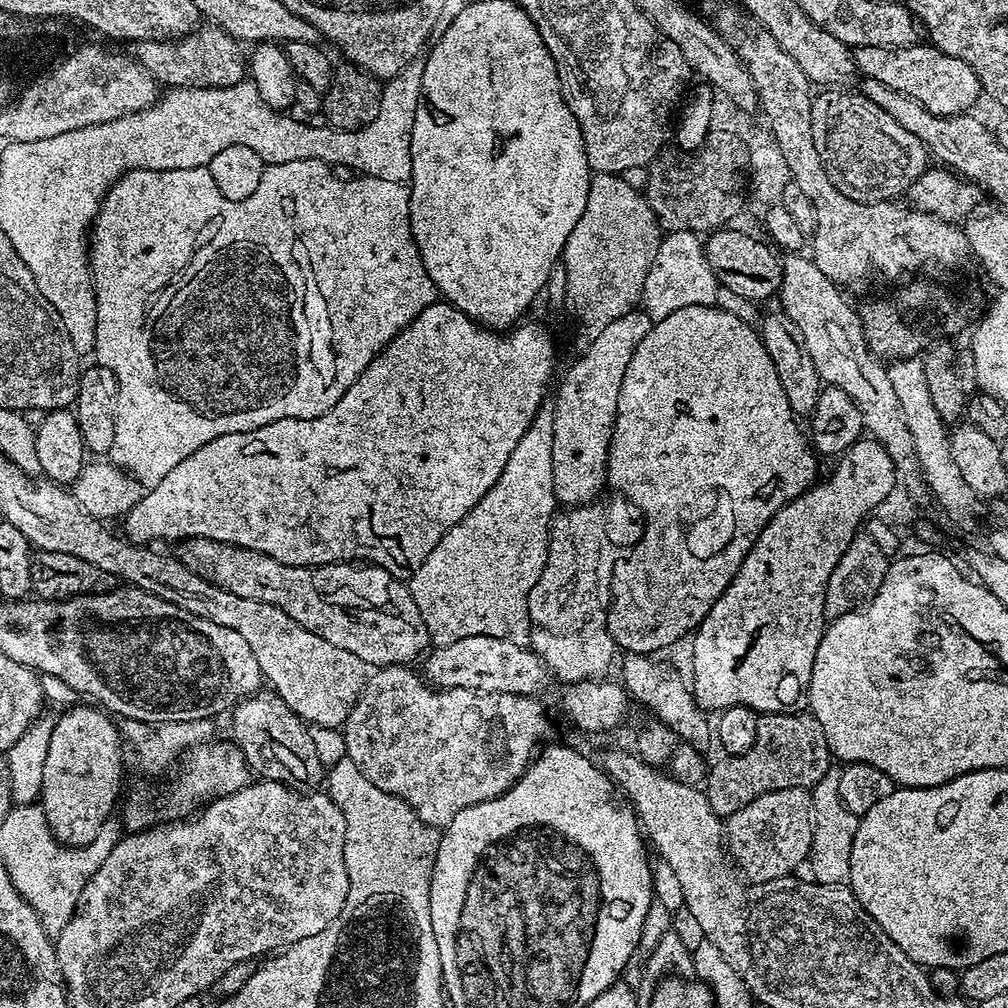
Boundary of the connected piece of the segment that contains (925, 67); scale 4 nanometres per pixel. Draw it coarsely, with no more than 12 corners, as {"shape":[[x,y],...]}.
{"shape":[[928,42],[862,46],[850,56],[877,80],[939,116],[982,92],[962,58]]}

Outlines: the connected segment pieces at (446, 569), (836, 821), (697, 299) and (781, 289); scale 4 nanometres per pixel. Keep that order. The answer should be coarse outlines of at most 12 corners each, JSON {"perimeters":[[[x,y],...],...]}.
{"perimeters":[[[555,403],[408,578],[437,647],[531,643]],[[840,768],[810,790],[817,884],[844,886],[860,817],[838,798]],[[690,230],[661,237],[641,309],[654,322],[715,305],[720,285]],[[788,254],[778,301],[825,385],[881,442],[905,439],[901,397],[836,321],[837,285]]]}

